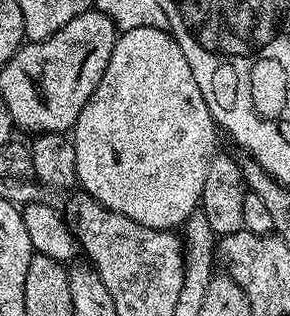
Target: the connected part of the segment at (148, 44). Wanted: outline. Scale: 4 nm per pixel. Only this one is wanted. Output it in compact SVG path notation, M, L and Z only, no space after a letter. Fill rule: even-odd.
M156 28L123 30L119 33L116 44L112 48L112 60L108 60L108 68L104 68L104 76L100 80L100 84L96 84L96 92L92 92L88 104L84 104L72 131L76 148L77 185L83 186L86 189L85 193L98 201L100 205L107 206L112 212L120 212L124 216L128 216L128 220L136 220L136 224L140 224L144 228L174 230L181 222L189 223L194 211L199 209L204 188L204 176L208 172L210 159L216 153L214 134L216 135L214 118L208 112L208 104L196 84L196 76L192 76L192 68L188 64L188 60L184 60L184 52L177 40L174 39L173 34Z

